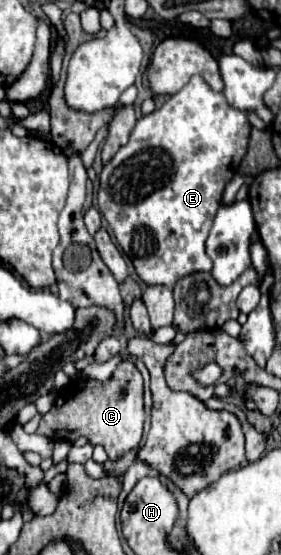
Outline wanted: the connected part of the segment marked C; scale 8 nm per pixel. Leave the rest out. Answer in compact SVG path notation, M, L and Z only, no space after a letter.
M119 362L111 378L105 382L97 380L73 380L65 390L59 392L51 410L41 418L37 434L51 440L73 442L79 436L91 440L91 444L101 444L107 450L111 462L117 462L127 452L135 450L143 436L143 380L135 364Z

